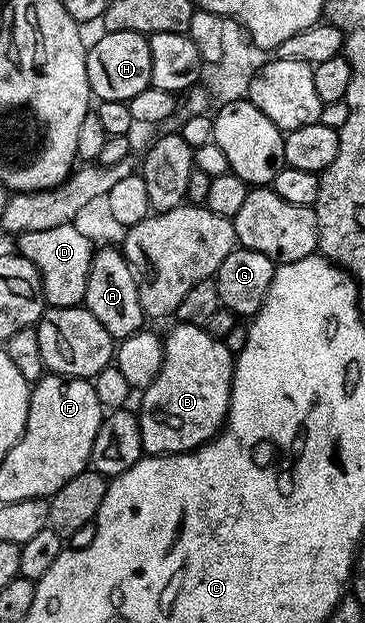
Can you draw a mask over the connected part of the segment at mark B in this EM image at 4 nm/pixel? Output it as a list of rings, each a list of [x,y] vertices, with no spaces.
[[[180,322],[164,338],[164,359],[158,376],[143,391],[138,417],[144,454],[184,454],[211,442],[228,420],[228,405],[232,395],[233,351],[228,351],[227,341],[210,336],[207,329]]]

